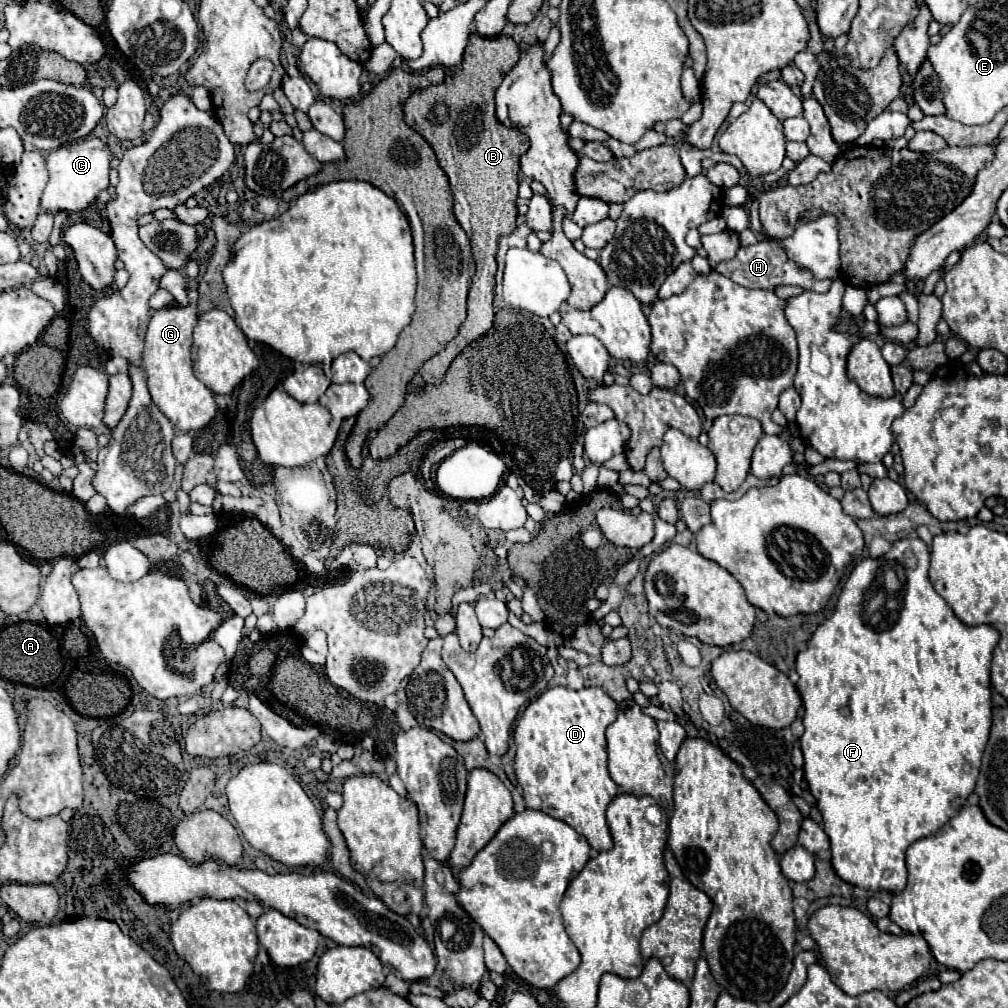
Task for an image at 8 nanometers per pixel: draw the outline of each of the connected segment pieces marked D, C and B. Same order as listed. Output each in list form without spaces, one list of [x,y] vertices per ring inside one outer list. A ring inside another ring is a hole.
[[[555,686],[545,690],[537,700],[533,700],[515,726],[515,774],[517,782],[523,788],[523,798],[527,808],[545,812],[557,820],[567,822],[579,834],[587,838],[591,848],[603,852],[613,848],[613,838],[605,820],[605,810],[609,802],[619,794],[619,786],[611,780],[607,772],[607,740],[605,730],[617,718],[617,704],[601,688],[583,688],[569,690]]]
[[[95,136],[77,140],[69,146],[61,146],[59,150],[49,152],[47,156],[47,170],[49,182],[41,196],[41,210],[45,212],[81,212],[85,210],[101,190],[109,186],[109,160],[111,150],[105,142]]]
[[[471,34],[461,68],[453,76],[446,77],[439,86],[415,90],[403,106],[405,122],[431,144],[437,154],[439,166],[447,172],[451,180],[449,184],[454,215],[471,240],[476,263],[475,276],[471,280],[467,298],[467,320],[461,324],[459,334],[445,346],[445,350],[423,364],[421,378],[427,384],[439,384],[455,356],[467,344],[481,338],[491,328],[495,317],[495,254],[498,251],[499,238],[515,230],[515,218],[518,215],[515,200],[518,198],[519,188],[519,158],[529,148],[529,138],[519,130],[505,128],[501,126],[501,122],[497,122],[493,96],[503,82],[503,76],[517,64],[519,56],[521,50],[509,36],[481,38],[479,34]]]

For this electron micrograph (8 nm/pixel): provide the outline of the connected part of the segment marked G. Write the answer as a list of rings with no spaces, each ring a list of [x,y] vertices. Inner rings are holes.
[[[191,304],[187,308],[161,308],[151,316],[145,336],[143,350],[143,366],[147,374],[149,394],[155,406],[171,420],[171,424],[179,432],[199,430],[217,414],[215,394],[195,378],[191,366],[191,342],[193,342],[193,326],[197,320],[197,306]]]

